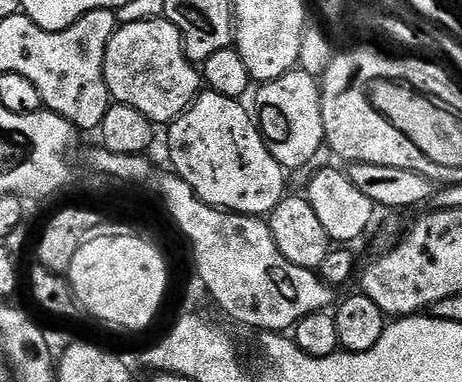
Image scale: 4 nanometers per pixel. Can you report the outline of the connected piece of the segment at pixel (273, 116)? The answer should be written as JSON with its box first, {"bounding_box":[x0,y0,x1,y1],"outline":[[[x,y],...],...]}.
{"bounding_box":[255,67,325,171],"outline":[[[298,67],[279,79],[264,82],[258,89],[261,90],[257,93],[255,120],[265,139],[265,146],[286,171],[302,169],[311,163],[315,151],[319,151],[319,147],[325,144],[318,78],[307,75],[307,71]]]}

